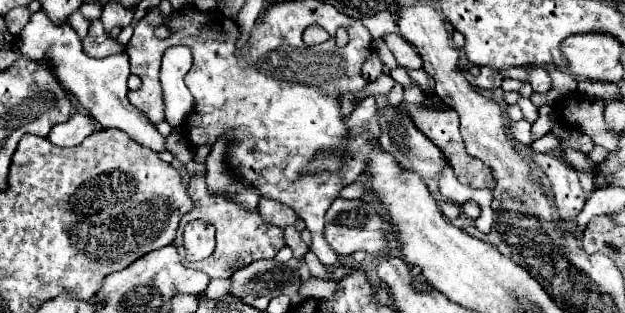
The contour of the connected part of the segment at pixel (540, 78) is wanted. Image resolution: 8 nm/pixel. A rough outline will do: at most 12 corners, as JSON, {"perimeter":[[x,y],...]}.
{"perimeter":[[532,66],[528,82],[536,92],[550,90],[546,68]]}

